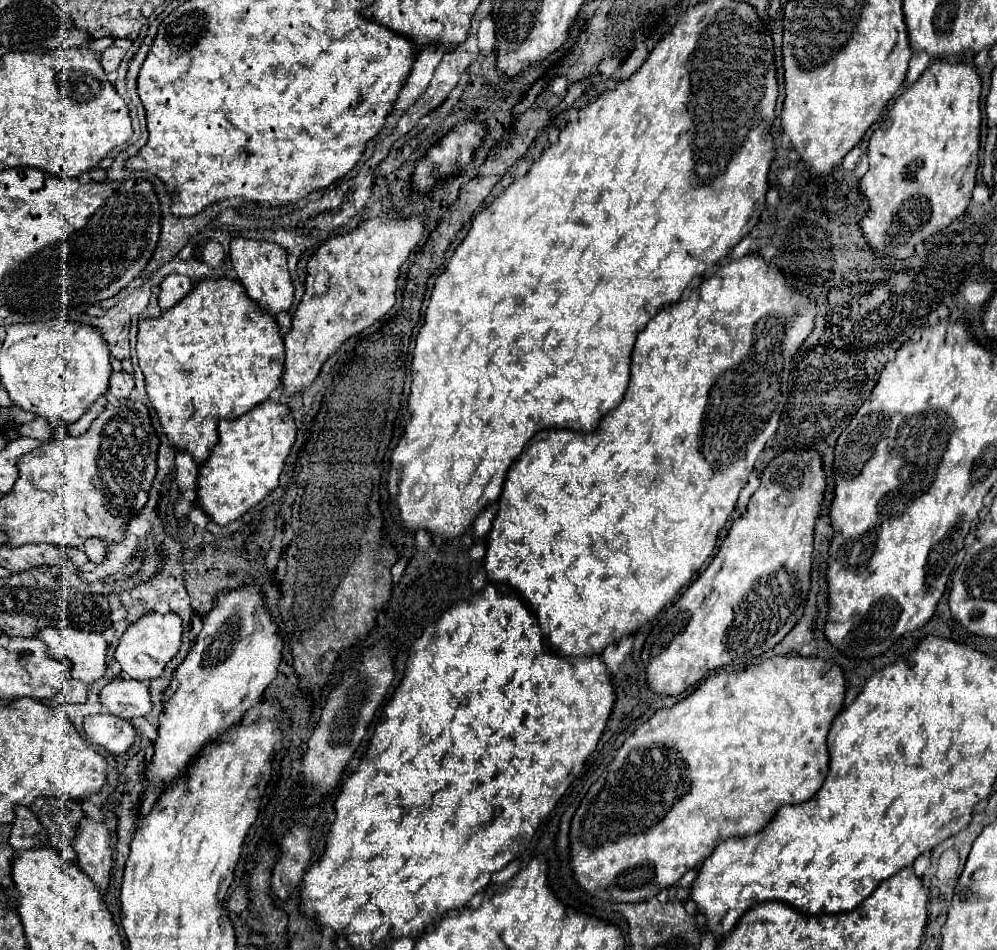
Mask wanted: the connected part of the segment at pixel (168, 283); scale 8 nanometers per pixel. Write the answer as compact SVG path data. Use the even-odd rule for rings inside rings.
M171 273L163 279L161 283L161 293L159 293L159 307L163 311L171 309L175 303L179 303L189 291L193 289L193 281L185 275Z

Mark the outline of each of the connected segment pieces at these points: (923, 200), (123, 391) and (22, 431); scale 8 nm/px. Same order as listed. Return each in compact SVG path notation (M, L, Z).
M935 59L923 75L895 99L887 117L873 131L867 151L869 171L863 175L859 187L869 199L869 213L861 221L861 229L875 251L885 251L885 255L893 255L893 259L909 259L917 241L925 241L925 237L941 229L941 217L965 213L979 169L979 97L981 77L973 61L949 63Z
M125 371L113 373L113 375L111 375L109 395L115 397L115 399L125 399L125 397L129 397L133 385L135 385L135 383L133 383L133 375L129 375L129 373L125 373Z
M37 417L17 429L19 437L35 437L35 439L49 439L53 433L55 433L55 429L49 427L49 423L45 423L45 419L41 419L41 417Z

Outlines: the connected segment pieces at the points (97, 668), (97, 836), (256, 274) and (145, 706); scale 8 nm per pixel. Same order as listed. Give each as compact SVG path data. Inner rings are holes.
M51 627L43 629L37 635L45 645L51 657L65 657L73 663L73 679L93 685L105 675L105 653L107 643L103 635L91 635L73 629Z
M93 819L81 821L79 827L81 831L77 831L77 837L73 841L79 867L105 895L111 879L111 869L113 869L111 839L109 839L107 827L105 823L99 823Z
M237 237L235 241L231 241L229 257L239 283L247 291L247 297L257 303L259 309L267 311L273 317L277 317L281 311L289 311L289 307L293 305L293 283L287 271L285 249L281 245L265 241L243 241L241 237Z
M117 677L105 685L101 689L101 703L109 709L109 713L123 719L145 717L153 709L147 685L129 677Z

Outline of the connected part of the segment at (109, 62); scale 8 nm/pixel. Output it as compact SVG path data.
M115 45L109 47L109 49L105 49L105 51L101 53L101 67L103 67L107 73L115 71L115 69L119 67L123 55L125 55L125 51L119 49L119 47L115 47Z

